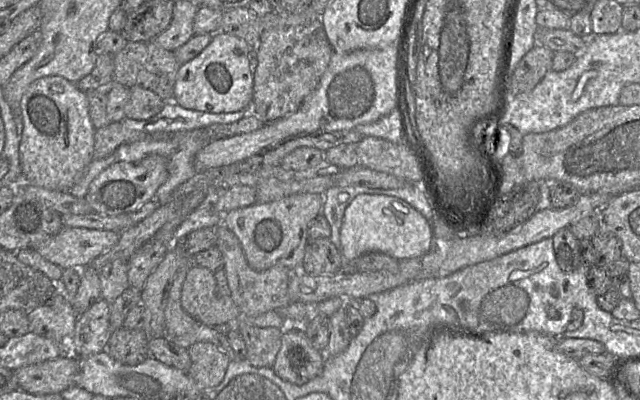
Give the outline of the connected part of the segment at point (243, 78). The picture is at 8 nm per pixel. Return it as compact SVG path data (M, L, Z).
M218 31L212 35L212 39L208 46L206 46L196 57L192 60L181 64L178 70L176 81L174 85L174 94L173 99L174 101L185 109L196 110L201 112L208 112L208 113L230 113L240 111L243 108L248 108L250 106L251 100L253 97L253 74L250 70L249 64L249 46L245 40L222 31Z

